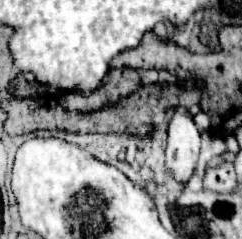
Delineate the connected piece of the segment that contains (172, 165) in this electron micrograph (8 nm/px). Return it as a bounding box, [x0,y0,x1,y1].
[165,108,201,186]

